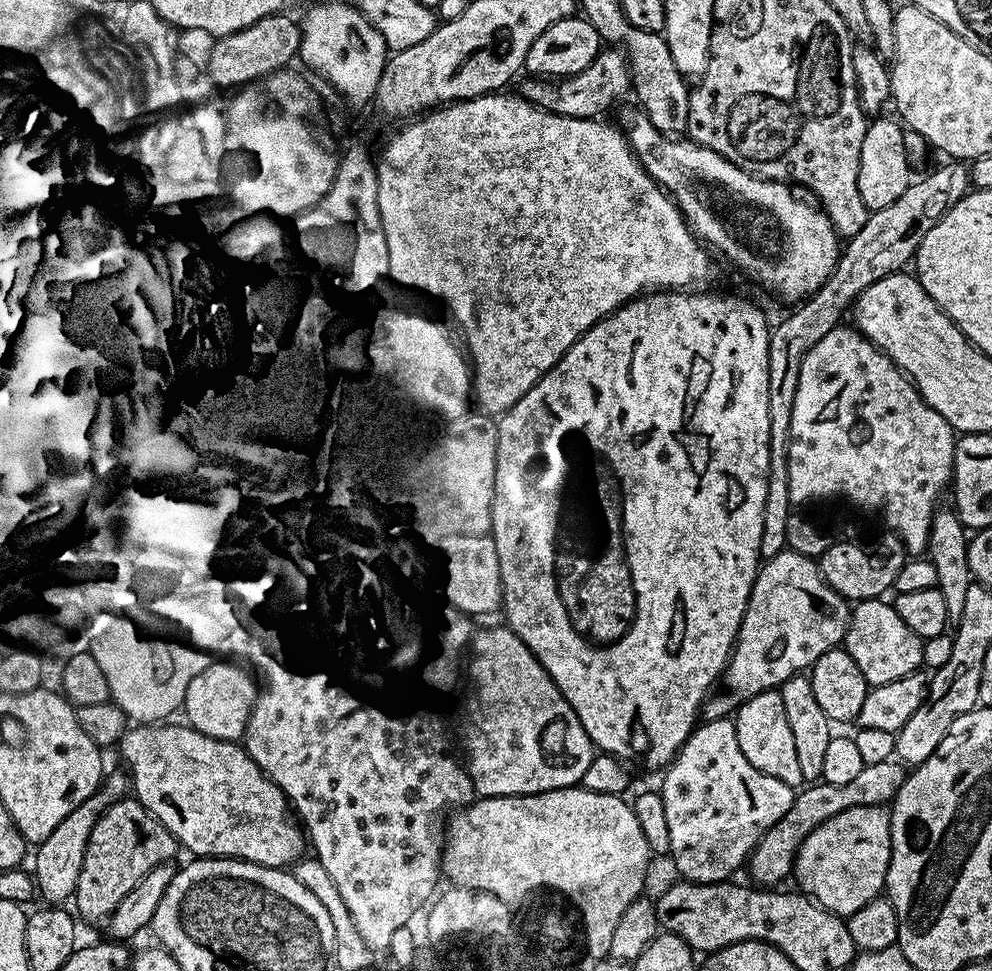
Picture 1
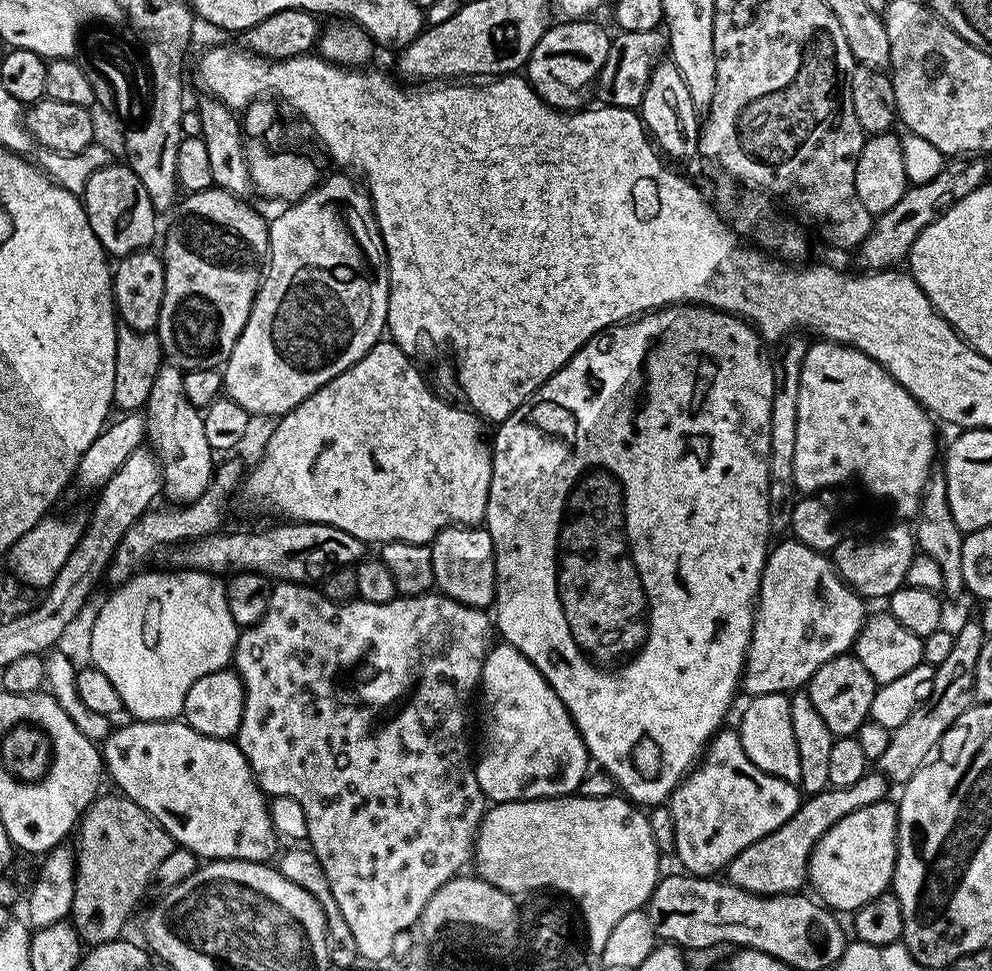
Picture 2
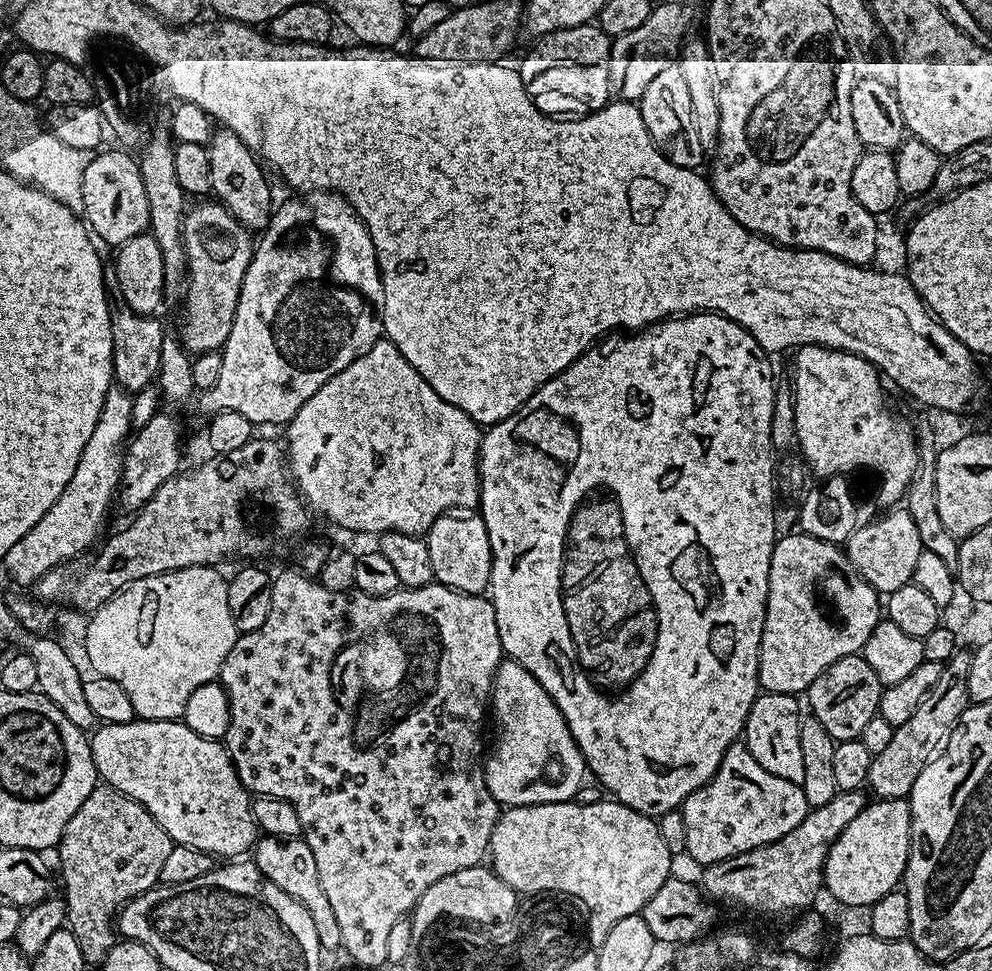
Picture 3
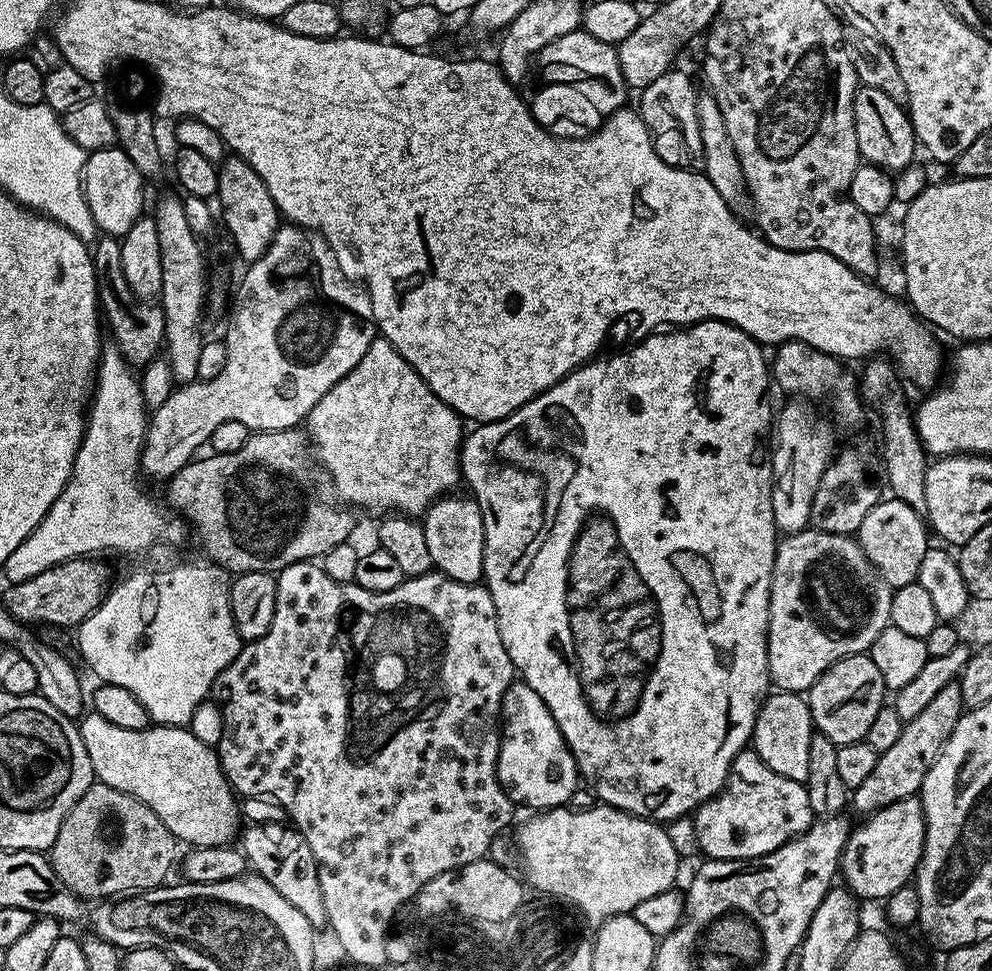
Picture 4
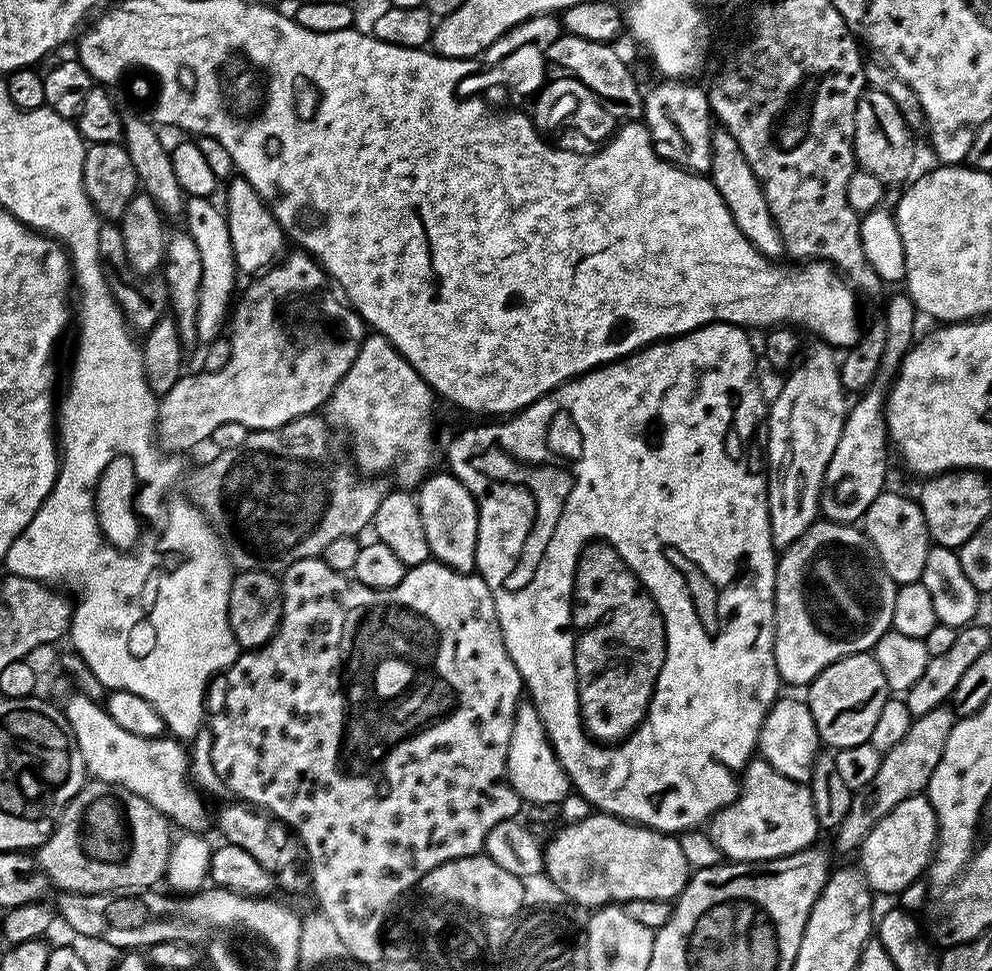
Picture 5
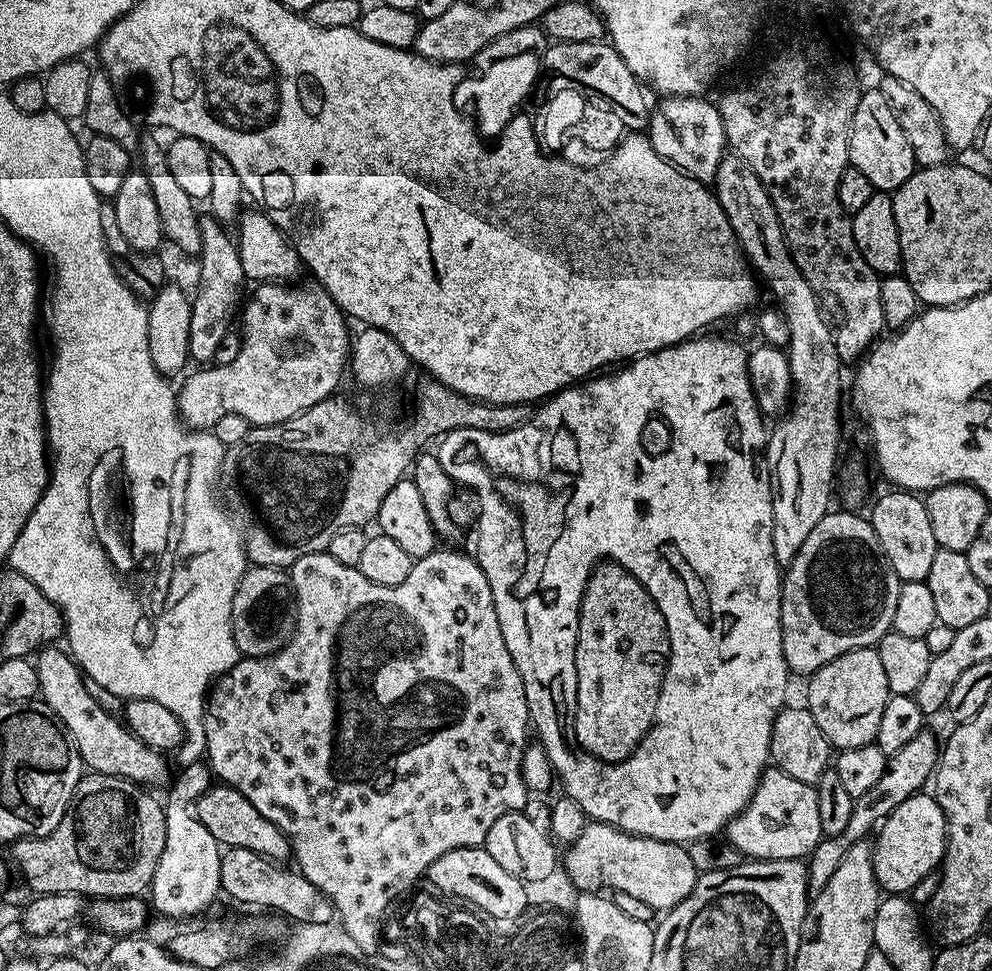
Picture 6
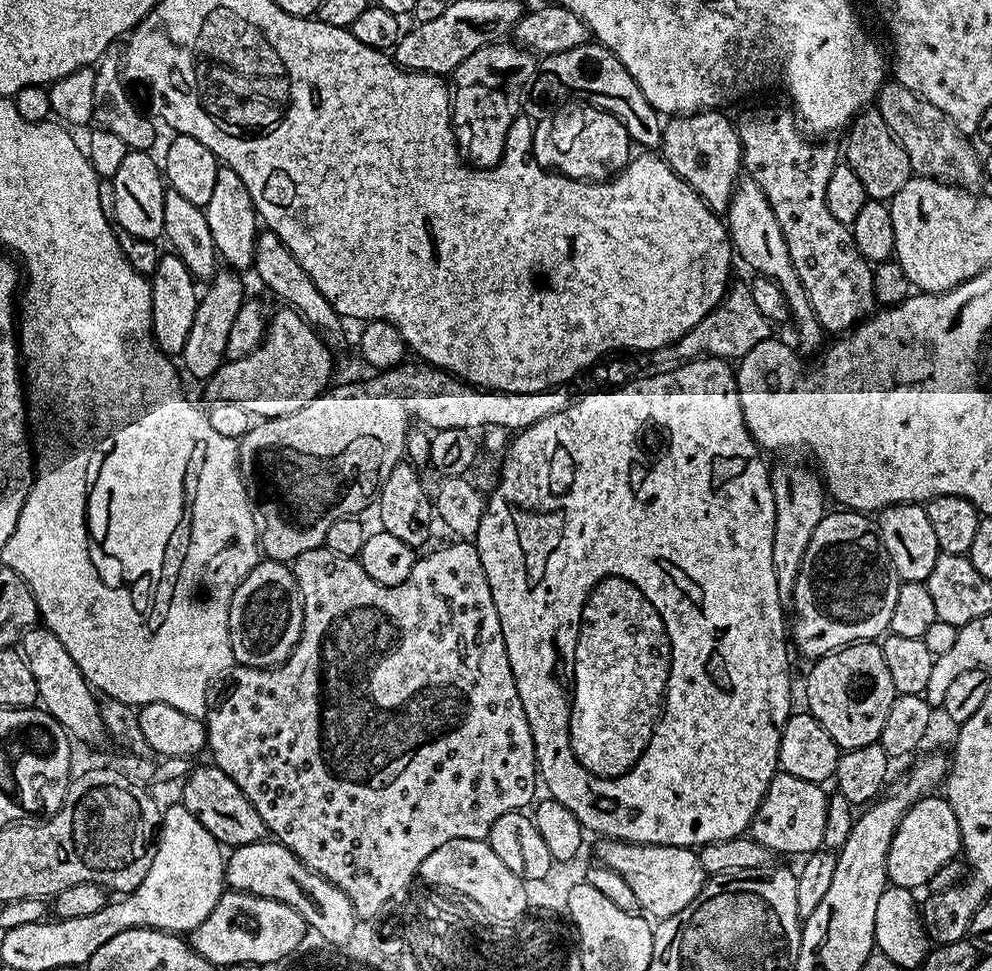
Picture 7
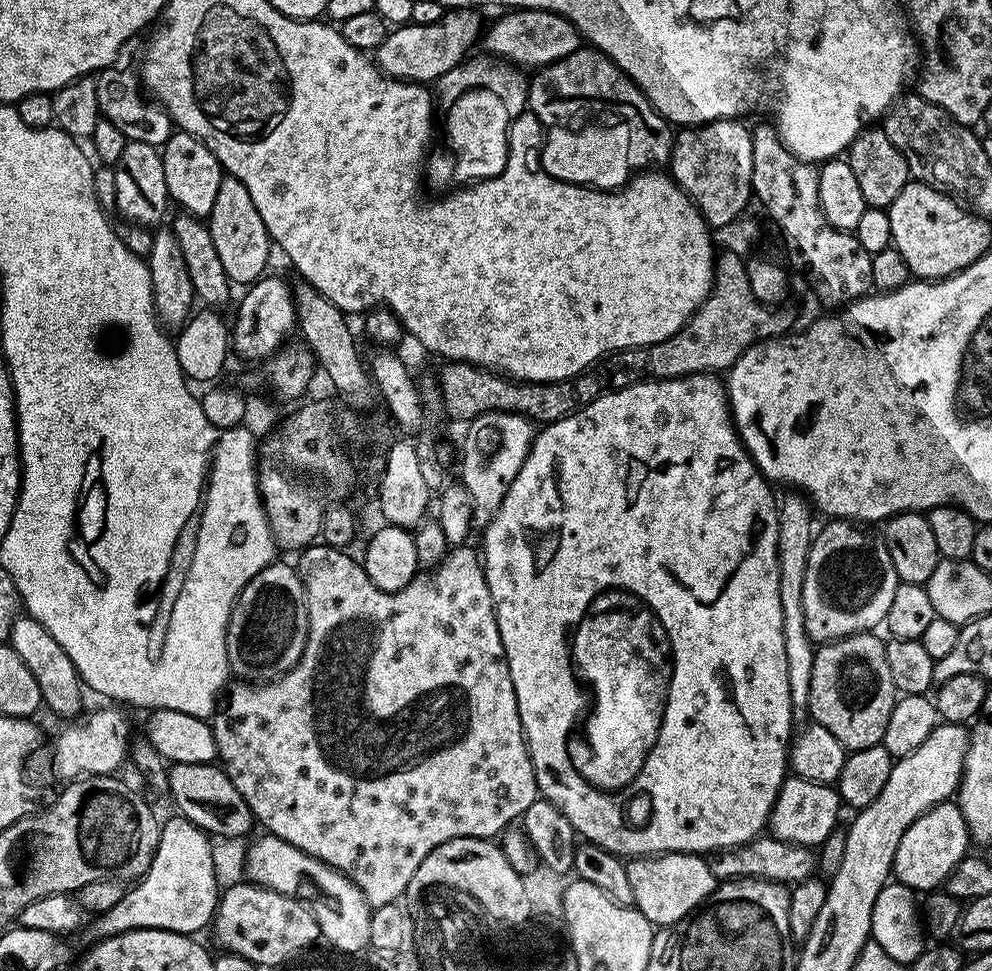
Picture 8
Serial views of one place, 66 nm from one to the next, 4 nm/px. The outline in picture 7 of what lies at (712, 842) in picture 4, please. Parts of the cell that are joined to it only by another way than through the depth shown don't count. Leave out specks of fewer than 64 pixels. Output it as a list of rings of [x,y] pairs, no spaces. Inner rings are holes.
[[[777,771],[752,819],[752,839],[772,854],[785,852],[788,856],[803,858],[809,852],[821,851],[824,848],[822,833],[826,831],[829,797],[829,793],[824,790],[814,782],[806,782],[802,778],[794,778],[794,774]]]

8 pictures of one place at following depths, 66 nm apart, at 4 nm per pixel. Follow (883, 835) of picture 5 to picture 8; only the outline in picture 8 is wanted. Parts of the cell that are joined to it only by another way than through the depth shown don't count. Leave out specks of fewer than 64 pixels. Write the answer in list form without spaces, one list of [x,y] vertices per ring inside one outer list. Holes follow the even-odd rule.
[[[959,803],[938,804],[919,816],[910,826],[910,830],[902,834],[902,842],[898,842],[898,854],[894,854],[892,876],[917,893],[931,893],[943,885],[961,858],[969,855],[968,844],[970,845],[968,827],[962,818]]]

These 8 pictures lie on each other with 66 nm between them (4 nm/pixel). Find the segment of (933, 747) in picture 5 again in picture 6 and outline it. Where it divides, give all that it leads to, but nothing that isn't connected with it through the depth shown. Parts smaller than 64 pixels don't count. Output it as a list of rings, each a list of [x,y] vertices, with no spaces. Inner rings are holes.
[[[925,730],[915,735],[910,742],[906,742],[906,746],[898,750],[898,754],[888,757],[888,769],[882,774],[882,778],[878,778],[878,783],[871,790],[866,790],[866,794],[853,799],[850,822],[846,830],[842,830],[842,834],[837,836],[824,836],[807,857],[809,893],[820,892],[822,886],[830,882],[834,870],[838,870],[842,858],[846,858],[846,850],[850,850],[850,846],[867,841],[895,808],[900,808],[902,802],[906,802],[906,798],[921,791],[925,787],[924,783],[927,780],[929,783],[933,779],[940,763],[941,751],[941,741],[939,739],[936,741],[936,736],[931,730]]]

